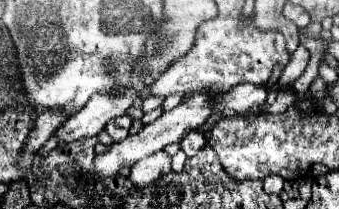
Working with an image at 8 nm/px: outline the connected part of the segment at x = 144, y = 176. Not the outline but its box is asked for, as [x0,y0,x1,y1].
[130,151,170,187]

